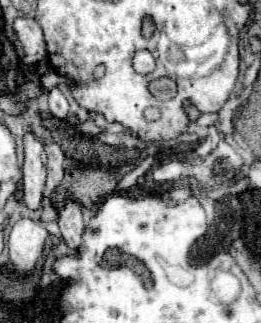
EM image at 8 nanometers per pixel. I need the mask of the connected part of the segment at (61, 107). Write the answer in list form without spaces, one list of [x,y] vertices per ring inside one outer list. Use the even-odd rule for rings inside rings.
[[[54,87],[50,91],[50,113],[58,119],[66,119],[66,115],[68,115],[68,99],[64,97],[64,93],[58,87]]]

